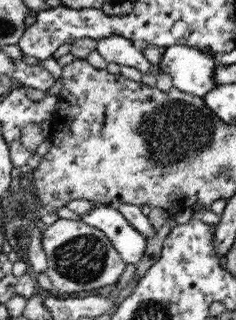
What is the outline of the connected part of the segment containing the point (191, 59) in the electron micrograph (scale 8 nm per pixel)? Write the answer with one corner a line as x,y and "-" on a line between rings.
184,45
167,46
159,64
160,73
165,73
173,80
173,87
187,94
203,97
213,86
213,72
216,62
199,49

